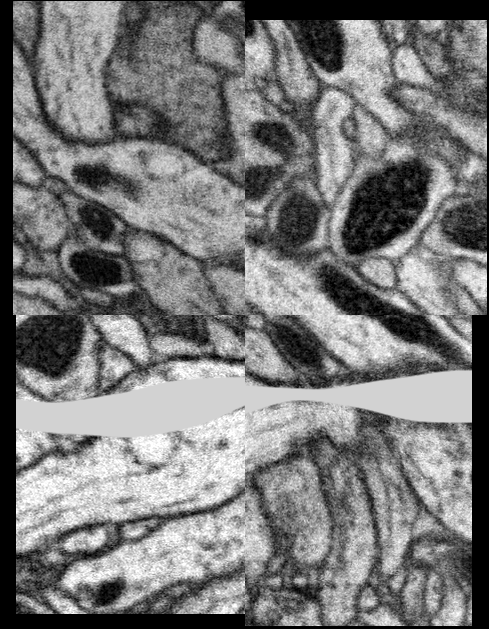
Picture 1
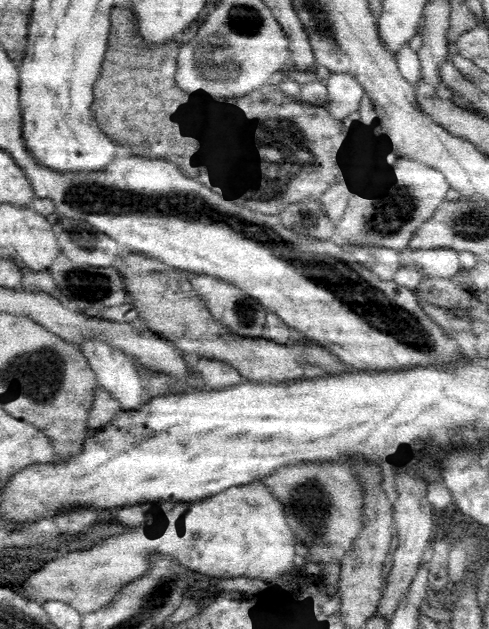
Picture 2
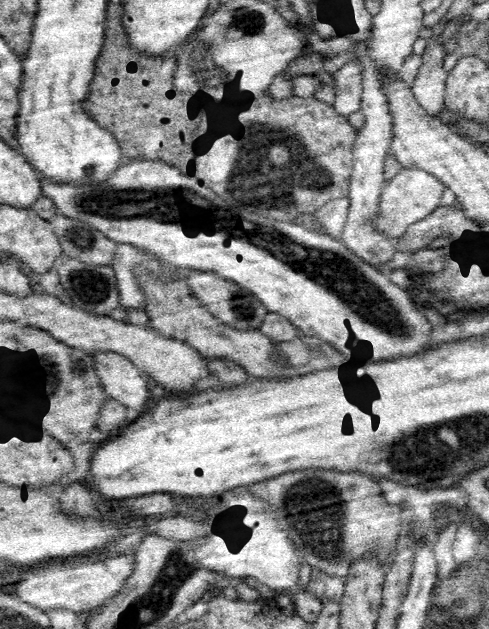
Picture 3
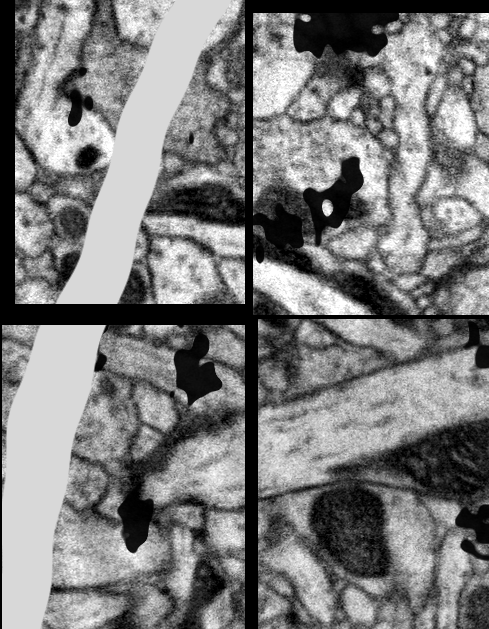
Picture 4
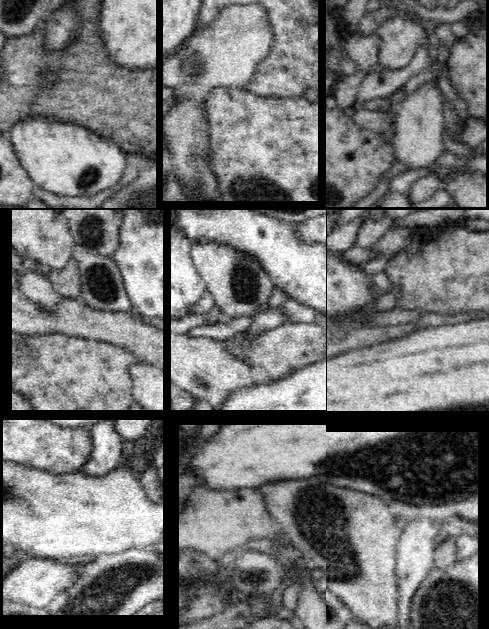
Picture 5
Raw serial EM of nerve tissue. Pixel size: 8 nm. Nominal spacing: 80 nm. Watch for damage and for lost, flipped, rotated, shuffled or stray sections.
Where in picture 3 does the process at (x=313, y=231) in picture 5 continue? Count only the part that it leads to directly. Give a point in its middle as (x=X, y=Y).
(x=332, y=217)

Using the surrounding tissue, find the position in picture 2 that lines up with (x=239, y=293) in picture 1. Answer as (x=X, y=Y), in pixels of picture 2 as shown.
(x=226, y=305)

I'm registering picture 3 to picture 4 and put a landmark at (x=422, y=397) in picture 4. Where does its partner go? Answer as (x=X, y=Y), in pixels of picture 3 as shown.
(x=399, y=390)

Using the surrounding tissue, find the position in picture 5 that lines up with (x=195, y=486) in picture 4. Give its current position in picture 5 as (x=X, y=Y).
(x=185, y=473)

